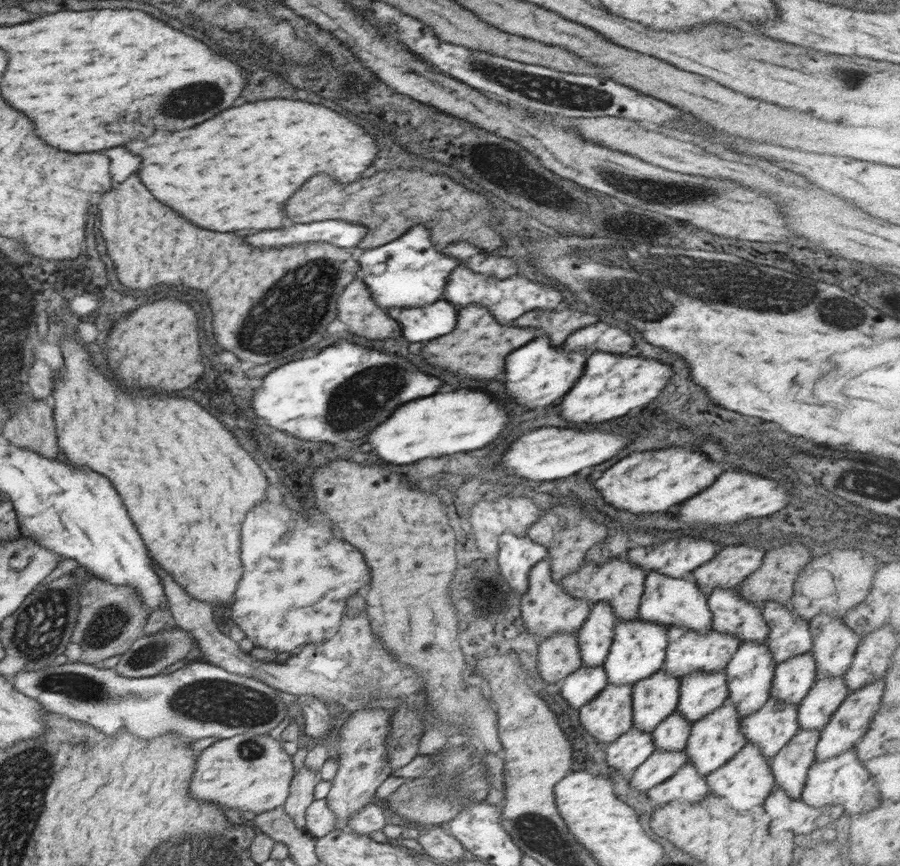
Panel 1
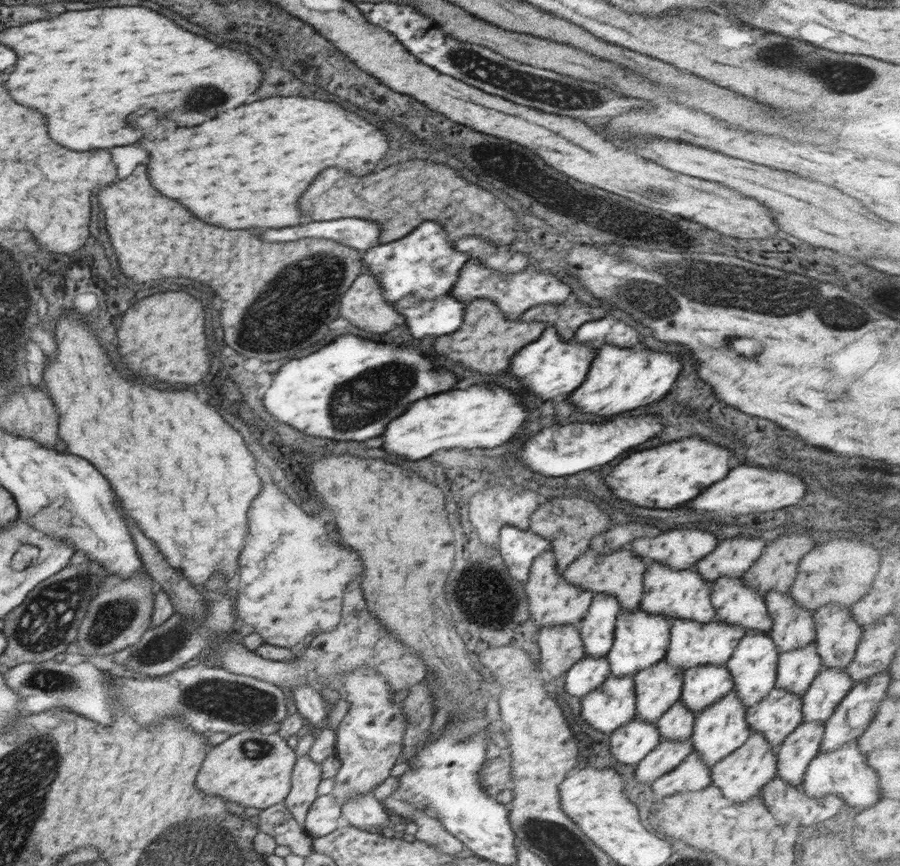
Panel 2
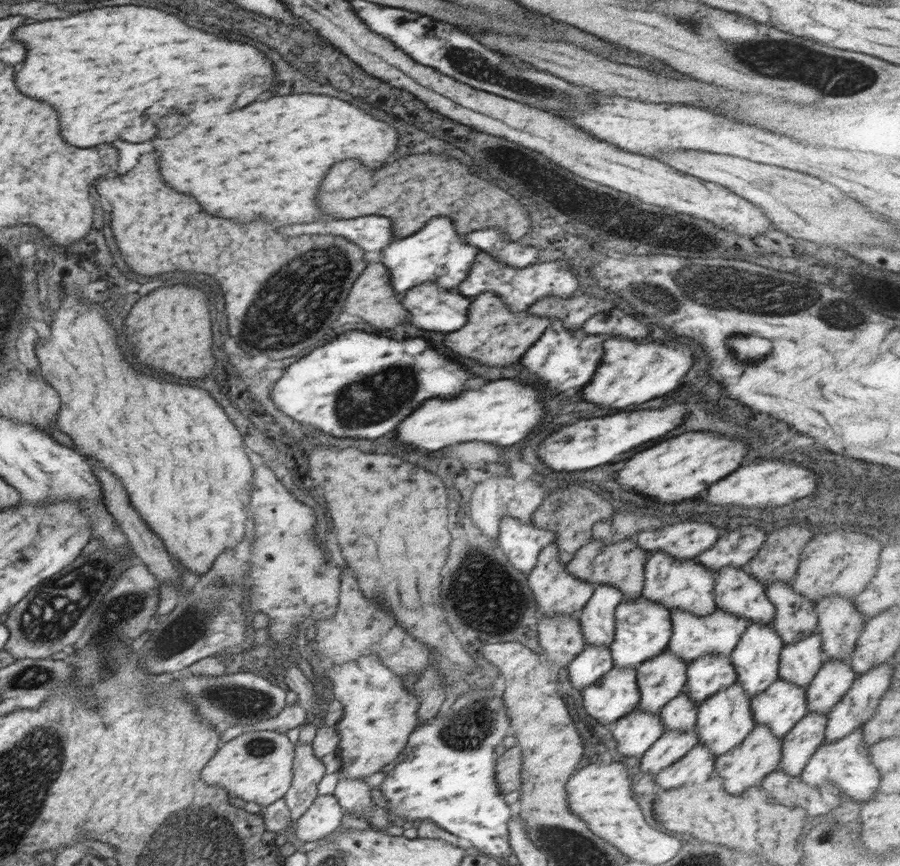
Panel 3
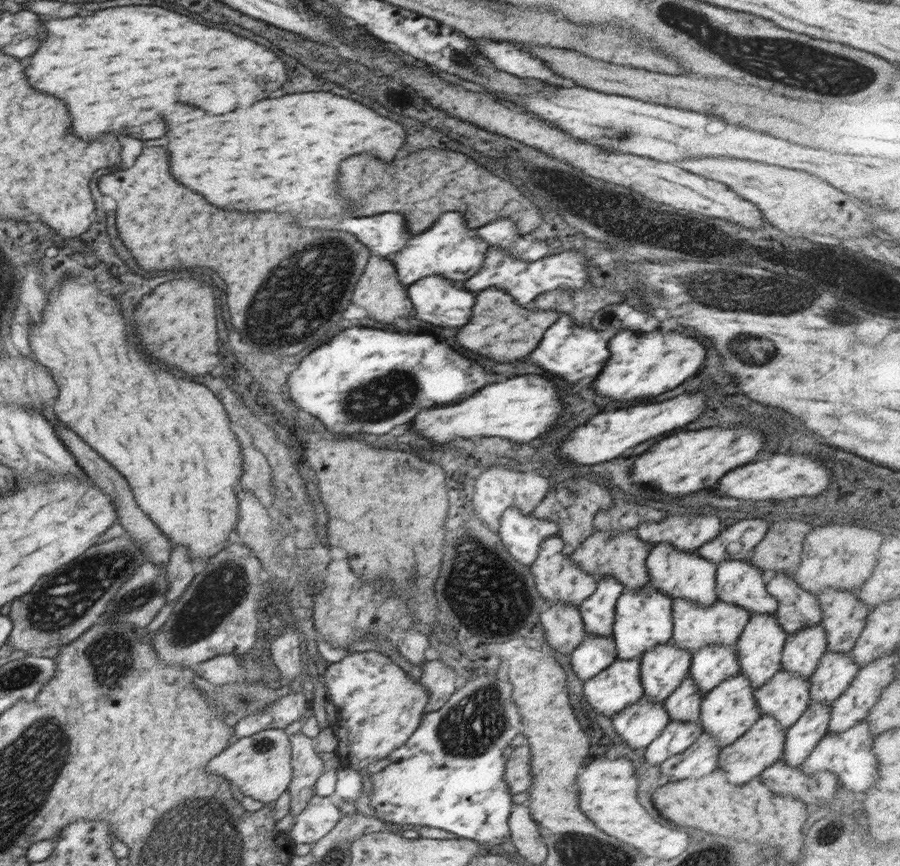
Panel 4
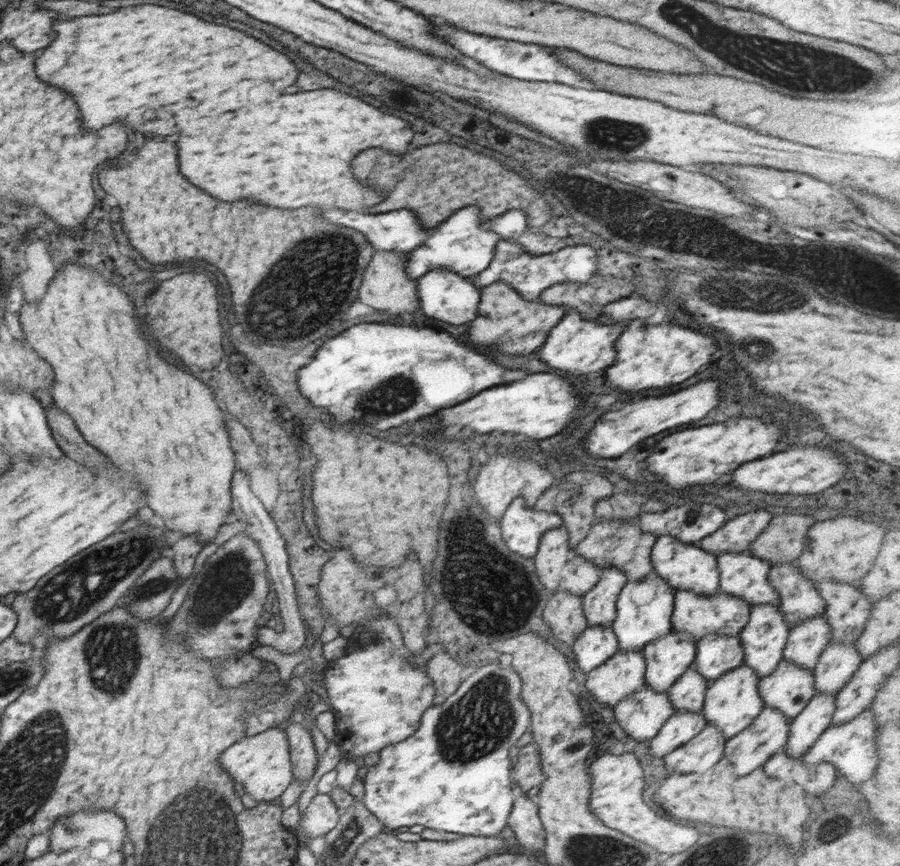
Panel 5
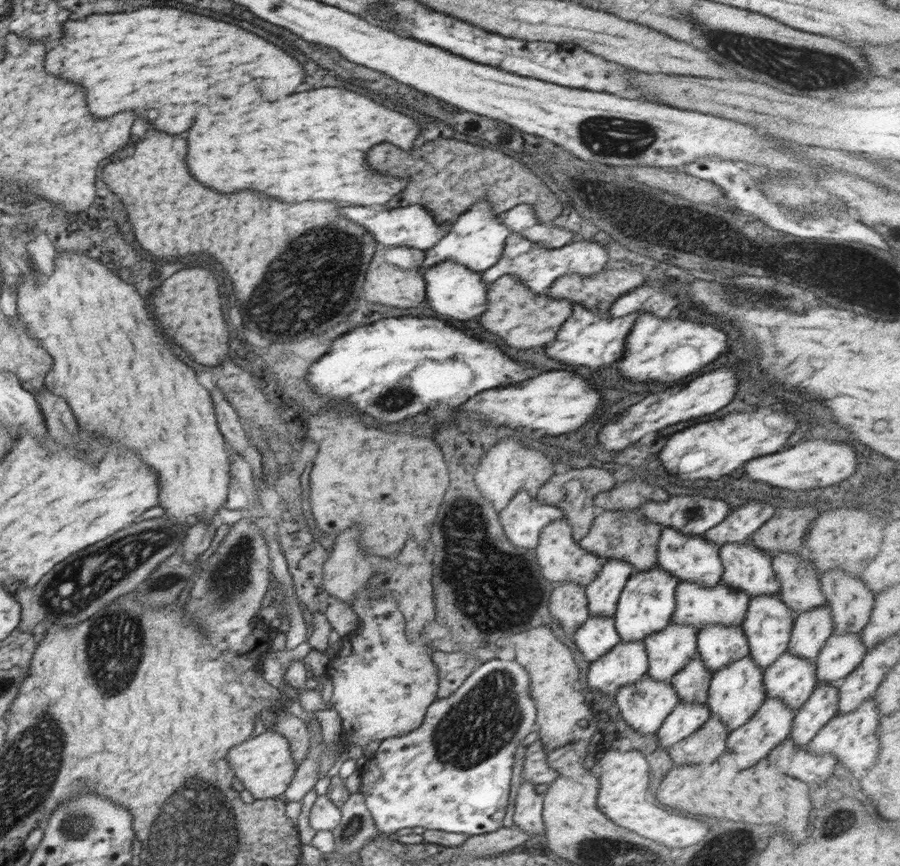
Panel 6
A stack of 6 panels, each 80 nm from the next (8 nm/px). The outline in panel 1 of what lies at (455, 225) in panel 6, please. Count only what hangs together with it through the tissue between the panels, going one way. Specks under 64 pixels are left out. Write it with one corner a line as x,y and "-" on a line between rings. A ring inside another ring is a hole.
422,224
414,225
402,236
388,244
379,245
378,248
370,248
357,253
357,261
360,265
358,278
363,279
364,284
369,288
373,301
377,302
382,308
392,310
394,308
420,308
427,304
432,304
441,299
445,291
450,273
462,264
458,258
450,257
437,244
431,242
430,226

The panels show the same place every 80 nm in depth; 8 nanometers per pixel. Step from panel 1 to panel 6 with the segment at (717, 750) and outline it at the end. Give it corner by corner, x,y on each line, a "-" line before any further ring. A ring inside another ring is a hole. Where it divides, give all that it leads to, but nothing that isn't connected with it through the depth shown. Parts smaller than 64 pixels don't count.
748,654
744,659
734,661
712,674
707,694
707,705
711,716
717,716
726,725
728,733
746,725
767,699
763,672
764,670
756,665
754,659

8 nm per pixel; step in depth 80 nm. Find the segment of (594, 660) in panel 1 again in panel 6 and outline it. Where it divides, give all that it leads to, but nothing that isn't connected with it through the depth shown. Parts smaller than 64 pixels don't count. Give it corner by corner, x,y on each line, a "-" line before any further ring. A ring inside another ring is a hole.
605,560
596,579
586,587
589,617
615,617
620,594
633,573
633,566
623,560

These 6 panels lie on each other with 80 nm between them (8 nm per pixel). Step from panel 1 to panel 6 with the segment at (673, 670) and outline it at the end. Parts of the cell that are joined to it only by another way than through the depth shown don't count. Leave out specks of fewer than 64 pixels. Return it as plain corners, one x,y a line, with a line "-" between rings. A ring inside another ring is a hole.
682,581
679,582
675,593
675,612
671,621
678,625
692,625
698,631
708,625
741,626
750,600
746,592
726,587
721,582
714,587
704,587
704,585

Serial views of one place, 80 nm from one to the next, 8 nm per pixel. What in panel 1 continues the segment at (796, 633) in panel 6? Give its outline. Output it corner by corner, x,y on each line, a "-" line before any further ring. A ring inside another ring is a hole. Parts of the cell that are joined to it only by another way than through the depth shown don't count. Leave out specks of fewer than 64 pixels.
811,651
791,657
776,665
771,696
781,702
799,704
816,681
816,661

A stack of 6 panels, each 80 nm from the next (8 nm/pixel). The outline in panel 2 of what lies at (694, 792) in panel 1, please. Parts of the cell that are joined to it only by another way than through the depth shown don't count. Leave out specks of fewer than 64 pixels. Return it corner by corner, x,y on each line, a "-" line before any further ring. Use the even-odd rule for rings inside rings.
694,750
687,759
668,774
663,774
651,783
655,800
672,796
678,792
698,792
711,784
711,767

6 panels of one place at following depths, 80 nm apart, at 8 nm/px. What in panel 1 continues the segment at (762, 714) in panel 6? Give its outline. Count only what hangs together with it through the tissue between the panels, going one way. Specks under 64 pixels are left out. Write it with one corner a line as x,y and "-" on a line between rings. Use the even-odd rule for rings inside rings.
748,742
732,760
729,760
718,770
711,772
705,779
709,790
716,796
726,799
729,807
732,810
738,810
738,812
762,806
771,790
775,790
777,786
771,771
771,759
764,758
759,746
756,746
753,742

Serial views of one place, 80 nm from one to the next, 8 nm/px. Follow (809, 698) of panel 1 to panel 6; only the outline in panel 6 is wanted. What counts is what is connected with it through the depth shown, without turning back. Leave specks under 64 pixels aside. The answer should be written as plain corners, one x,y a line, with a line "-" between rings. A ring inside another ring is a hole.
834,631
817,657
818,682
836,685
862,663
866,652
861,633

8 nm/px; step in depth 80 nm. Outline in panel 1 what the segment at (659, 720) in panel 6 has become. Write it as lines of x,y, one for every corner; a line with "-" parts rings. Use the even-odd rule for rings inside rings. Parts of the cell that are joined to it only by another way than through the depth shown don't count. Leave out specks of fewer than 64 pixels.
632,728
610,743
606,762
618,772
630,772
636,770
654,752
652,734

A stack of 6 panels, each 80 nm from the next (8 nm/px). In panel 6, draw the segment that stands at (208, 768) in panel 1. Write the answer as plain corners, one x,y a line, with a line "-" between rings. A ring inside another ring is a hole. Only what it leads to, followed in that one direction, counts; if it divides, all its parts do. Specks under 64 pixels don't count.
267,730
234,745
228,751
226,759
236,778
244,784
245,789
249,790
256,800
282,797
295,777
298,767
292,758
289,746
288,739
282,736
282,733

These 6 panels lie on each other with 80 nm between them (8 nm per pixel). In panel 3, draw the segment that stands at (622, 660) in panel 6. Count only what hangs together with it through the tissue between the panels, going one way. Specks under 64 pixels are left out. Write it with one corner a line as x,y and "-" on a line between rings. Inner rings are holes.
614,666
594,684
584,688
582,694
586,714
601,725
612,727
639,706
637,669

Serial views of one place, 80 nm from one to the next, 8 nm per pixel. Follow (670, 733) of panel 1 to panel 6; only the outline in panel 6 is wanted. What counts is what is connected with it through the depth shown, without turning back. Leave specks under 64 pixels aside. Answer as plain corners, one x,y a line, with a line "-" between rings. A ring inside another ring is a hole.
698,654
670,680
679,700
707,702
712,673
707,670

